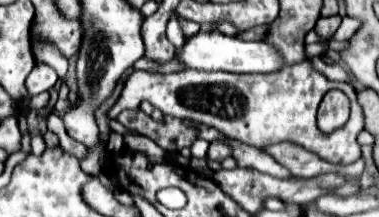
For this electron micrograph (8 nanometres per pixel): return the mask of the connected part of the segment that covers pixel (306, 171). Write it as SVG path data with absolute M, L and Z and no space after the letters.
M279 142L279 144L271 144L263 148L267 154L271 154L279 164L283 164L291 176L303 176L303 178L311 178L323 172L347 172L347 174L361 174L363 170L363 162L359 160L357 164L351 166L337 166L337 164L329 164L325 160L321 160L317 154L311 154L307 150L303 150L303 146L293 144L293 142Z

